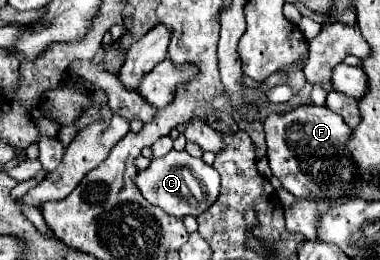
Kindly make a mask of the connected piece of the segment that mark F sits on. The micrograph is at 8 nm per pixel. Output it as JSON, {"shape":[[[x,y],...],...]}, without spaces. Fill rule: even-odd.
{"shape":[[[305,104],[283,114],[269,114],[263,128],[271,172],[293,196],[337,200],[355,182],[357,170],[345,148],[351,128],[327,106]]]}

